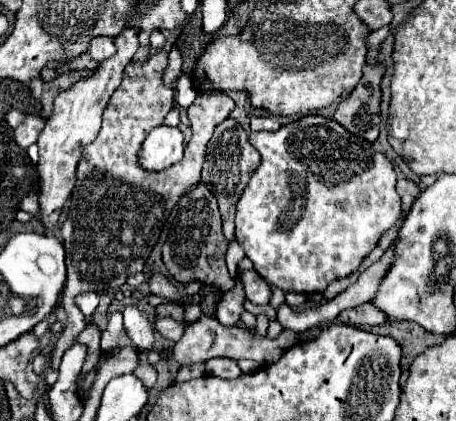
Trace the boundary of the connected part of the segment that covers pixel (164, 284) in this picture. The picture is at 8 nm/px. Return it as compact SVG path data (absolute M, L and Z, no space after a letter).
M154 274L150 280L148 280L148 286L150 286L150 292L152 294L158 294L166 300L172 300L172 302L178 302L184 298L184 294L174 294L178 292L180 288L176 288L168 278L164 278L162 274Z

